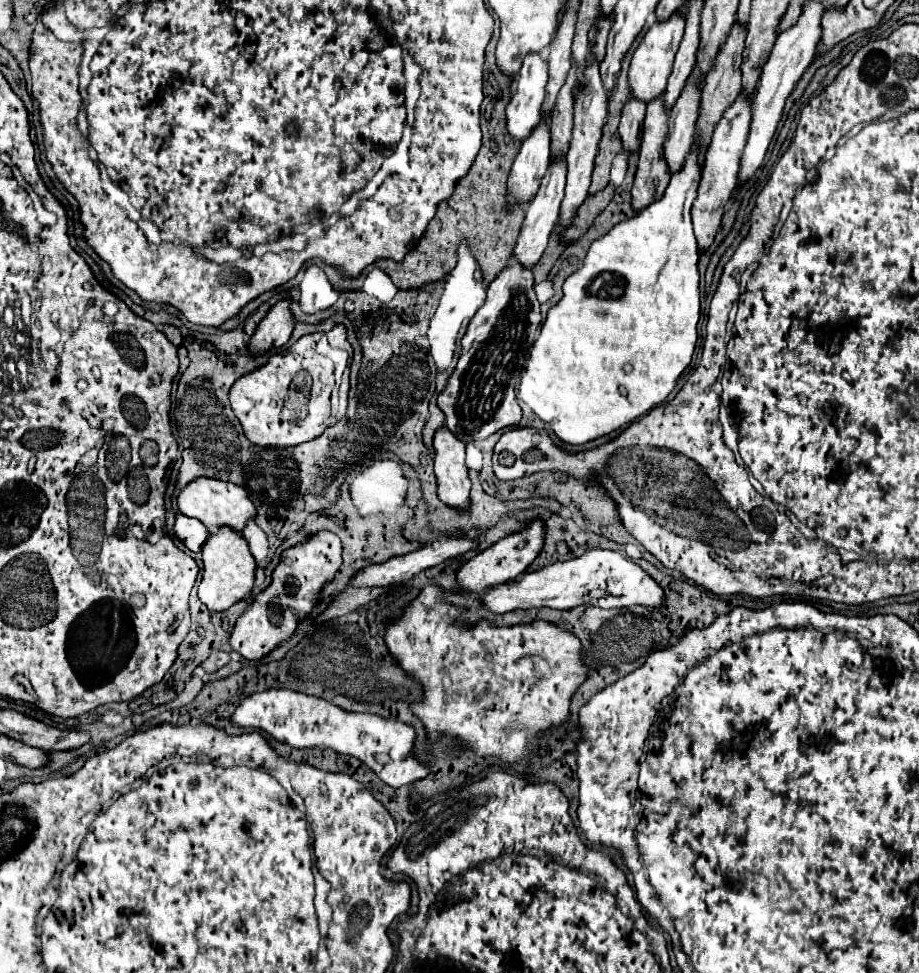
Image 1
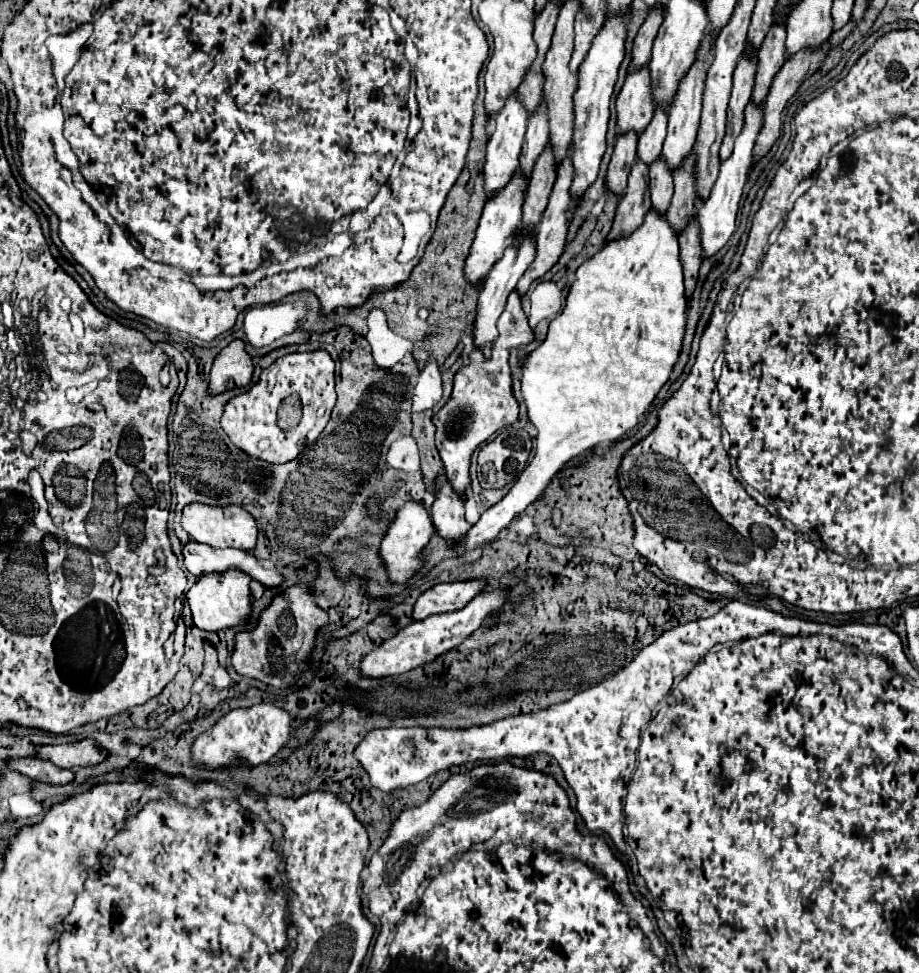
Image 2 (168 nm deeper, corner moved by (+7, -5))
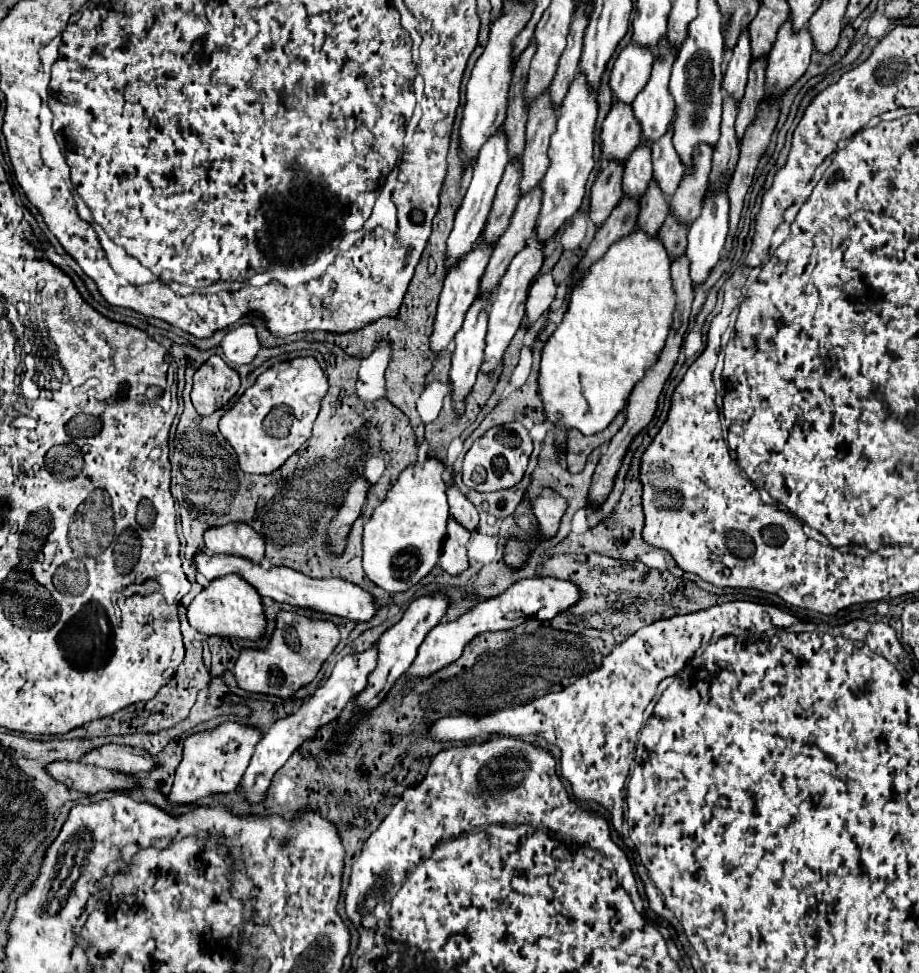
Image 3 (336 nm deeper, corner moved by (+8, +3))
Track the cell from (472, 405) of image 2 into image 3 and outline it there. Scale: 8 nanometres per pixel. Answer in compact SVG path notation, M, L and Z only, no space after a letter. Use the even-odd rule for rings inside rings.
M455 486L449 488L447 496L449 496L449 506L451 506L451 516L469 532L477 530L479 528L479 514L477 514L475 506Z

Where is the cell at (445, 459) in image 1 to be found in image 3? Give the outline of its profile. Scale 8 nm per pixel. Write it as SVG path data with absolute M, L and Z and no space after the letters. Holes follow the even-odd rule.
M449 518L447 524L447 538L443 544L443 554L439 558L439 566L441 570L445 570L451 576L457 576L461 572L465 572L469 568L467 562L467 542L469 542L469 532L463 530L463 526L459 526L455 522L455 518Z

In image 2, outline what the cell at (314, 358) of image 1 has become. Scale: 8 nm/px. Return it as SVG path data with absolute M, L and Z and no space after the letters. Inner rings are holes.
M314 350L286 354L272 366L262 370L260 380L248 392L230 398L224 406L220 424L230 436L232 444L246 454L266 462L294 460L306 444L314 442L320 436L330 420L330 412L336 404L334 366L336 364L326 350ZM292 394L296 394L296 398L300 400L300 412L294 412L294 416L286 416L290 412L278 410L282 410L282 402Z

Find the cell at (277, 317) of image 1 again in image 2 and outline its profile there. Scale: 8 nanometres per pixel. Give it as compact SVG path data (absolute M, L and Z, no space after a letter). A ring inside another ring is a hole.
M232 340L214 360L210 372L210 392L224 392L246 386L252 380L254 358L246 350L244 340Z

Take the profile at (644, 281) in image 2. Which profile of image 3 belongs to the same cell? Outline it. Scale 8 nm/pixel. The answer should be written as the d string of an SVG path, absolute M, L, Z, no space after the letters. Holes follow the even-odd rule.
M633 230L633 234L615 242L573 288L563 322L545 344L541 356L539 394L545 404L545 416L551 422L577 428L583 436L593 436L609 426L617 412L627 406L635 382L643 378L647 366L655 364L655 354L659 354L669 334L671 314L675 310L669 268L671 260L663 244L657 238L647 238L647 234Z

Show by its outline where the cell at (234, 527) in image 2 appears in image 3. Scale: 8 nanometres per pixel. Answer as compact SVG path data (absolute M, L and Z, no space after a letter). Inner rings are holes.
M227 524L223 528L205 532L205 546L211 554L233 554L251 560L253 564L261 564L265 558L265 542L263 538L247 524Z

